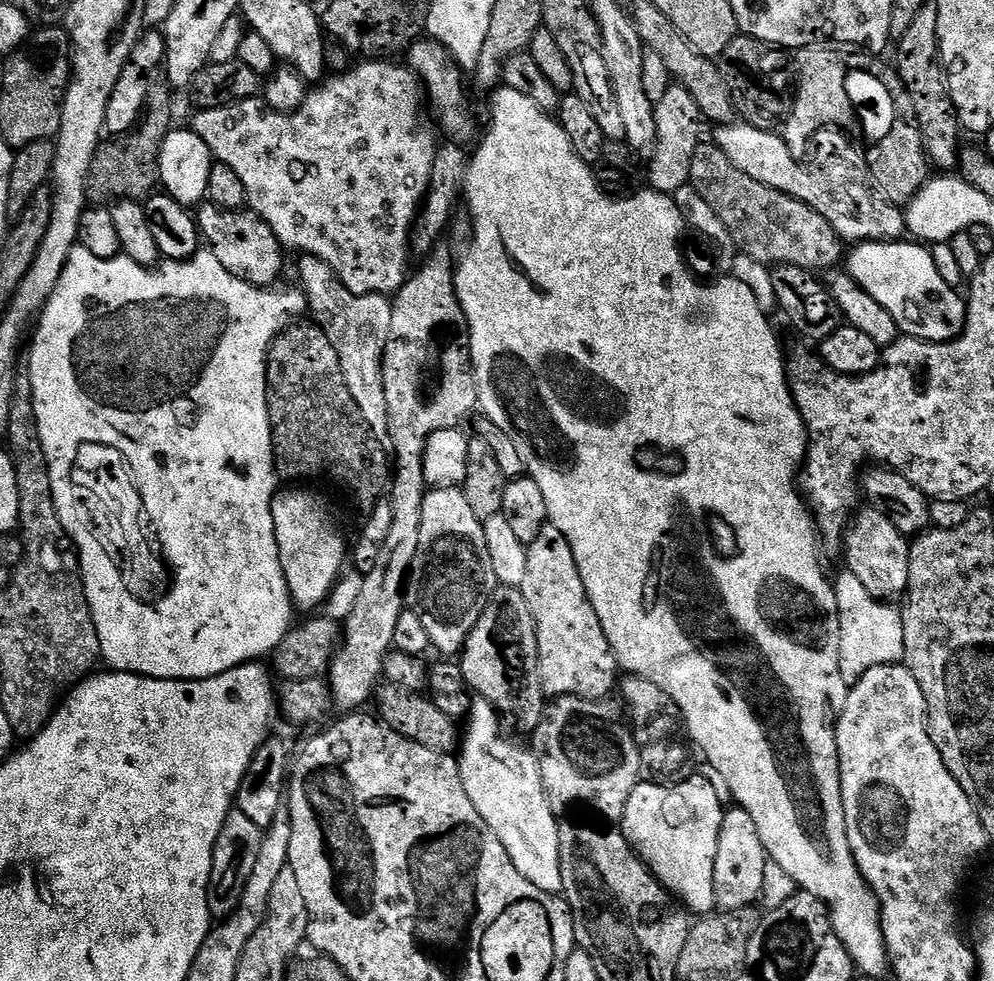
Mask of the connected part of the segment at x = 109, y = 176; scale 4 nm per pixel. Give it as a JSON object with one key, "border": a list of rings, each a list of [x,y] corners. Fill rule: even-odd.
{"border":[[[153,83],[148,92],[148,102],[142,113],[143,119],[130,132],[101,143],[94,154],[94,162],[88,175],[88,198],[93,205],[111,206],[117,200],[145,201],[157,191],[160,179],[160,151],[164,139],[173,127],[172,96],[169,85]]]}

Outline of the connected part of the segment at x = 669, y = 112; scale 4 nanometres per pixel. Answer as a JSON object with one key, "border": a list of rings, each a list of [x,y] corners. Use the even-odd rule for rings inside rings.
{"border":[[[673,83],[672,88],[666,90],[664,97],[654,107],[656,109],[654,114],[656,142],[652,145],[650,155],[647,157],[649,158],[647,187],[653,192],[674,194],[679,188],[689,184],[691,163],[695,151],[702,143],[702,137],[700,137],[702,117],[698,110],[698,102],[690,98],[690,90],[686,90],[677,83]]]}

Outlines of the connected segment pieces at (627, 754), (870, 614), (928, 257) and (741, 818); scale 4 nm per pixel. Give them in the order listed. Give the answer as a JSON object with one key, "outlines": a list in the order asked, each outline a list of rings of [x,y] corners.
{"outlines":[[[[581,696],[553,699],[545,707],[534,736],[544,790],[557,809],[567,804],[589,804],[606,819],[623,821],[626,802],[630,802],[630,794],[642,780],[641,745],[632,735],[630,717],[619,699],[584,700]]],[[[841,571],[834,587],[840,611],[840,665],[842,678],[848,685],[857,684],[868,670],[883,664],[899,664],[904,658],[901,609],[883,600],[876,600],[850,571]]],[[[866,240],[855,245],[856,248],[847,253],[846,271],[878,306],[890,310],[890,318],[900,327],[906,336],[915,336],[917,340],[928,340],[932,344],[945,344],[947,340],[955,340],[964,331],[966,324],[966,300],[957,289],[946,286],[946,282],[934,267],[931,251],[923,243],[904,244],[900,240]]],[[[729,807],[722,818],[718,854],[714,862],[717,905],[726,912],[753,907],[763,894],[763,879],[768,862],[768,854],[762,846],[762,838],[758,838],[758,826],[754,826],[754,818],[750,818],[744,808]]]]}

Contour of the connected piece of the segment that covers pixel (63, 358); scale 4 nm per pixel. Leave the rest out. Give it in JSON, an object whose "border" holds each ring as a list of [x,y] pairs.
{"border":[[[77,246],[73,248],[62,270],[62,278],[58,278],[58,286],[54,286],[54,294],[50,294],[38,317],[30,340],[32,353],[29,356],[27,353],[26,367],[34,386],[34,414],[38,418],[38,434],[42,438],[42,450],[46,450],[50,482],[62,526],[68,532],[72,528],[72,520],[76,520],[76,512],[72,512],[72,492],[68,492],[68,468],[72,452],[76,452],[76,444],[80,444],[80,440],[104,440],[104,444],[116,444],[116,448],[123,450],[128,459],[132,460],[132,470],[136,471],[136,477],[142,481],[138,489],[143,489],[150,507],[159,512],[157,523],[162,526],[164,540],[170,542],[172,564],[176,564],[176,592],[172,592],[172,596],[168,596],[168,600],[164,600],[158,610],[140,608],[134,605],[133,600],[128,600],[128,592],[120,588],[120,576],[116,576],[112,568],[92,568],[92,564],[80,564],[86,598],[92,611],[94,626],[98,630],[100,654],[103,663],[113,672],[129,672],[155,680],[214,678],[226,670],[237,668],[239,664],[256,662],[275,652],[288,629],[293,627],[294,601],[288,589],[286,574],[282,570],[272,517],[272,497],[278,492],[278,477],[267,408],[267,366],[272,343],[293,321],[300,318],[295,316],[308,312],[308,302],[299,287],[280,287],[255,288],[242,278],[234,278],[234,274],[230,274],[230,270],[226,270],[226,266],[222,266],[222,262],[214,258],[211,250],[201,250],[189,260],[169,260],[161,263],[155,270],[149,270],[122,254],[103,260],[94,258],[90,250]]]}

